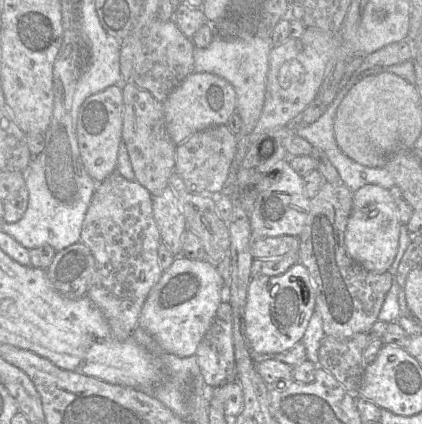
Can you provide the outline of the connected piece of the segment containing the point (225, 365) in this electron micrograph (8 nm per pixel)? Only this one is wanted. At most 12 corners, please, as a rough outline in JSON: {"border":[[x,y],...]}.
{"border":[[223,300],[195,356],[207,385],[235,379],[232,309]]}

